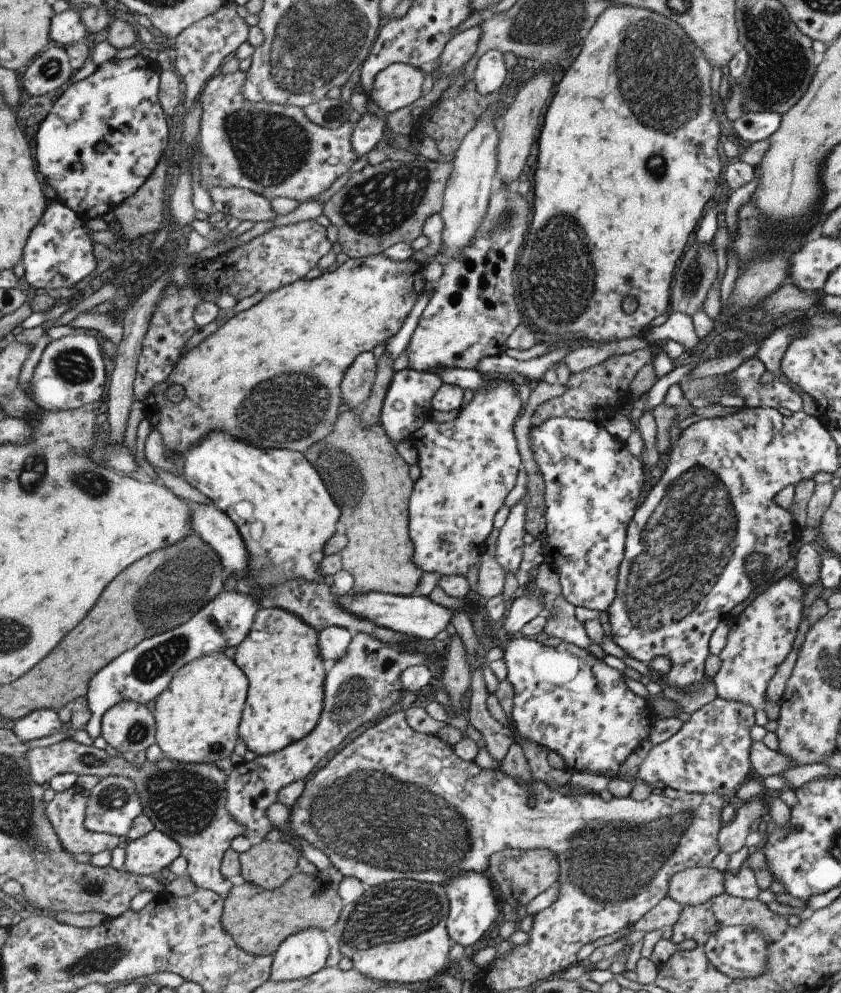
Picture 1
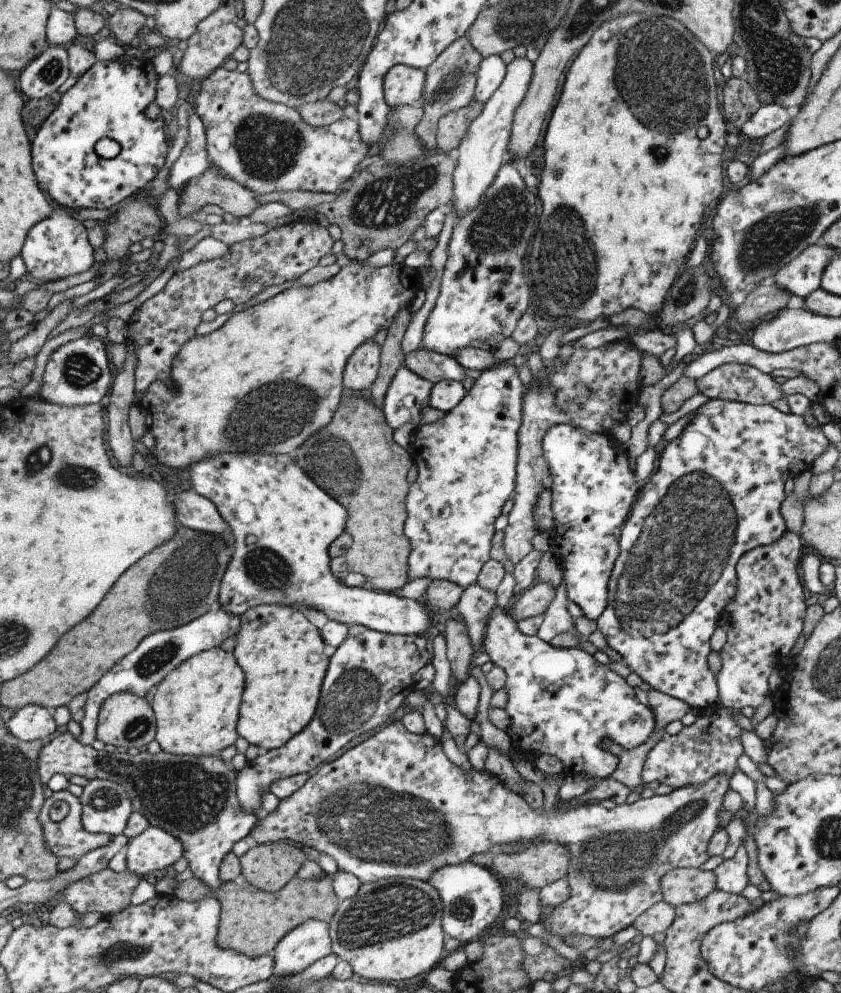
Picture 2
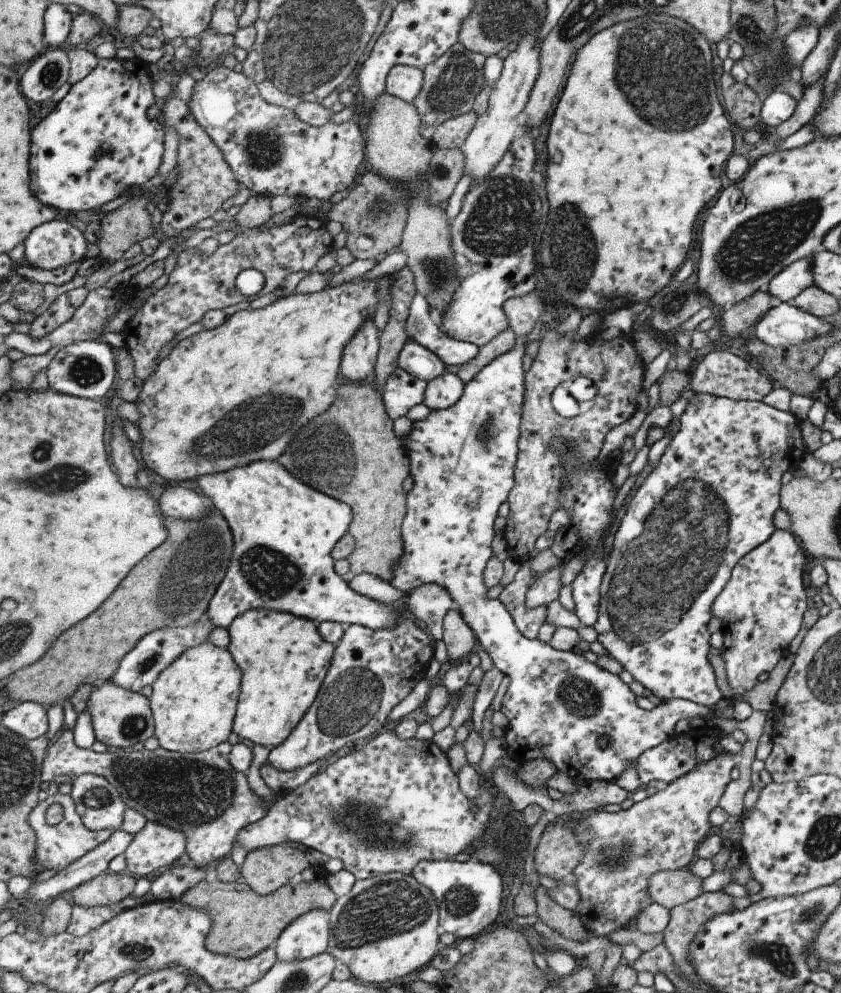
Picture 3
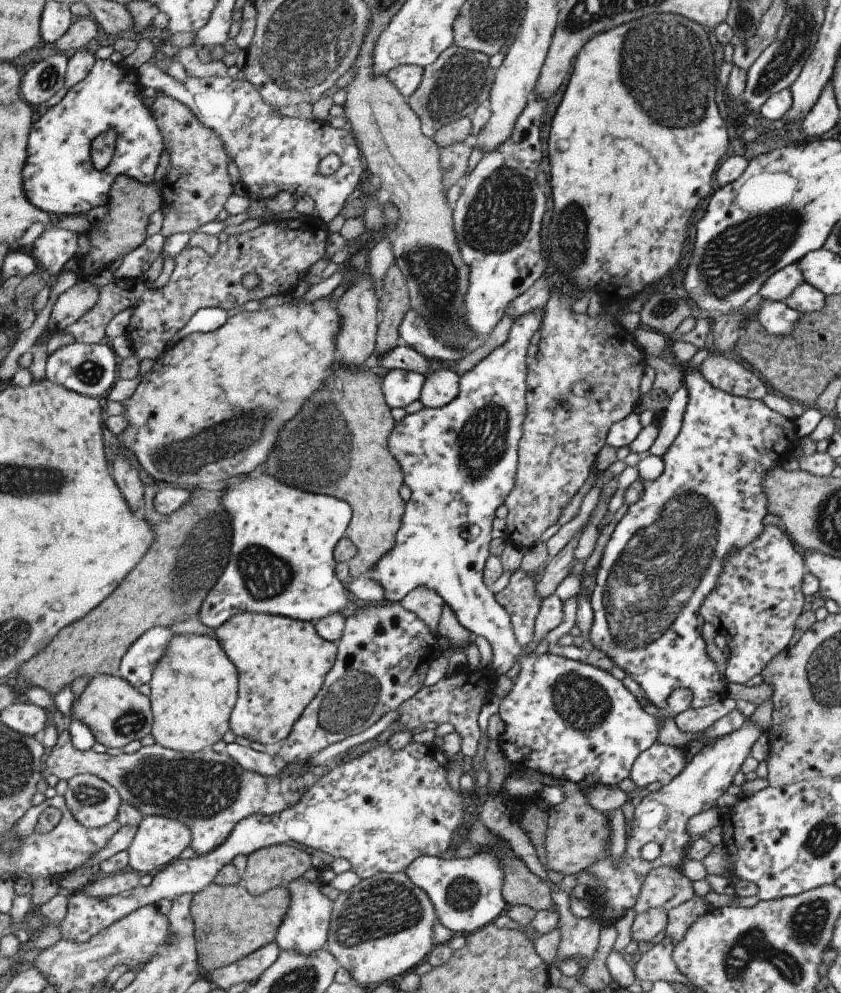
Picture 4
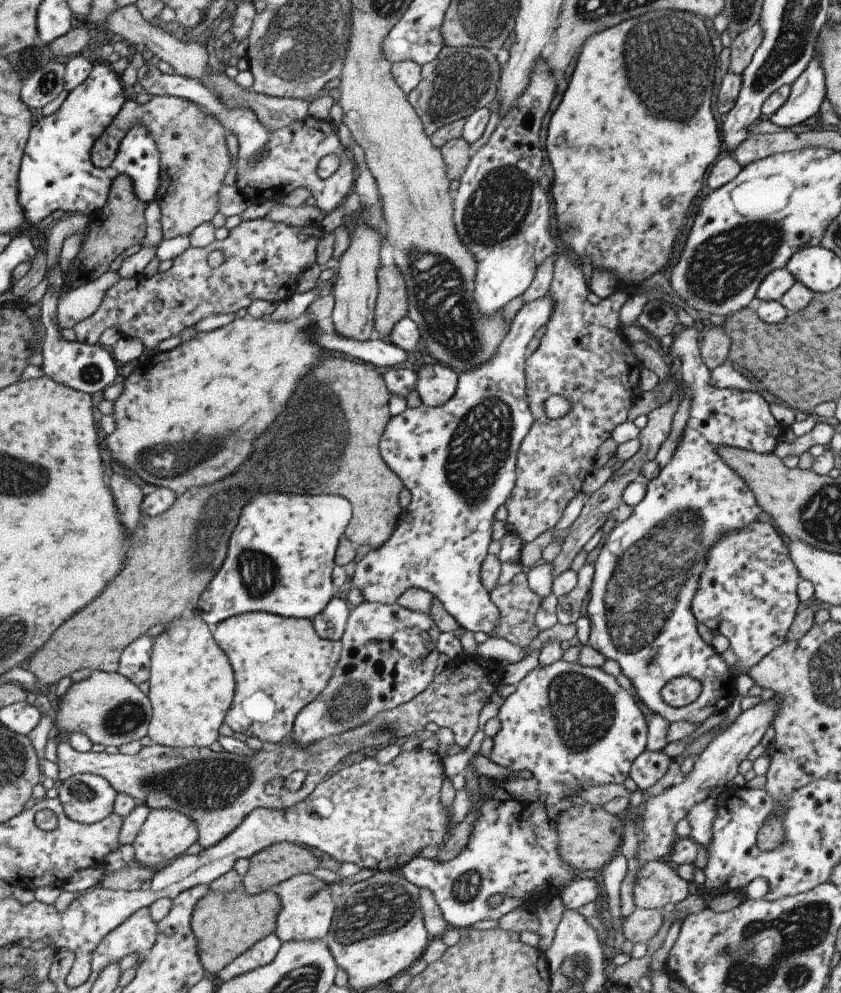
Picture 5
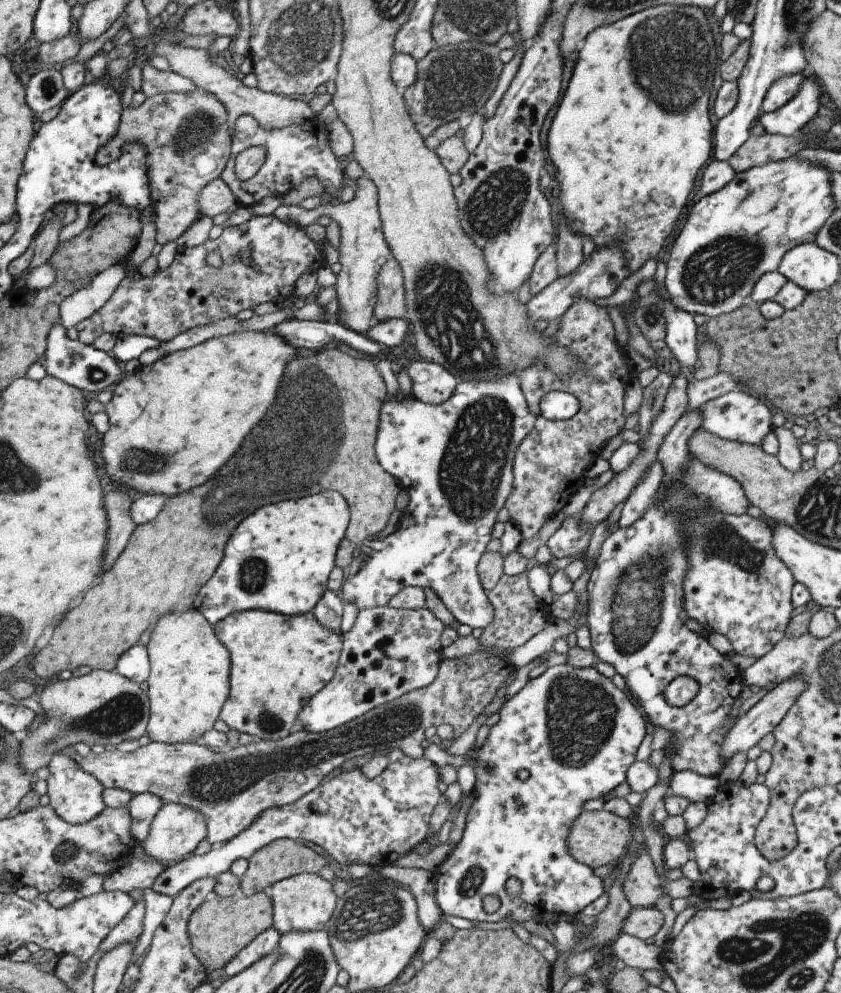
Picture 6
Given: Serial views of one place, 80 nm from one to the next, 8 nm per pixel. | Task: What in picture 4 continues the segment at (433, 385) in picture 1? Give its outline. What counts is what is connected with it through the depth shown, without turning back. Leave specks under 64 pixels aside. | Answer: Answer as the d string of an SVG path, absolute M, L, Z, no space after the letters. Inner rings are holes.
M392 369L381 372L381 392L385 406L389 410L393 408L404 409L408 404L419 400L424 376L417 372L403 372L403 370Z

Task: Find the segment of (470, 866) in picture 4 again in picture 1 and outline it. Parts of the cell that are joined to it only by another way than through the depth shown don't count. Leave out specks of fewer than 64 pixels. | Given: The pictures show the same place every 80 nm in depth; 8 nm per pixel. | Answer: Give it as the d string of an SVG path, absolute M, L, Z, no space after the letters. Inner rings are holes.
M463 871L449 877L441 886L444 888L448 902L446 933L451 943L460 944L462 947L476 944L485 930L496 921L495 918L502 906L496 898L488 876L484 872Z

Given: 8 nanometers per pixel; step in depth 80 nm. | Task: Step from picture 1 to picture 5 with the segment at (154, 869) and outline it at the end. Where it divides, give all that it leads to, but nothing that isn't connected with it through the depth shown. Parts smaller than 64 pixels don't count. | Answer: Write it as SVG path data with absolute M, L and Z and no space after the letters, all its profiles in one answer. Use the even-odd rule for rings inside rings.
M152 810L146 824L143 824L139 836L132 845L135 849L133 863L143 864L147 868L161 871L170 866L175 860L185 855L185 852L199 841L197 824L177 810Z

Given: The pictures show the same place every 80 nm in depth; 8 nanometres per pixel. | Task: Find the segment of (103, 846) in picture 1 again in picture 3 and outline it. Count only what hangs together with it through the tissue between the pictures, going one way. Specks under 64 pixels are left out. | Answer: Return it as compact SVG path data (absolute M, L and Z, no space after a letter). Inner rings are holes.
M53 794L46 800L40 802L39 806L31 812L31 826L34 827L35 833L38 835L37 852L35 852L35 860L47 866L47 869L55 868L56 872L60 869L66 869L71 865L71 862L79 861L79 858L85 854L91 853L103 843L110 841L114 835L112 830L91 831L85 827L82 822L82 815L77 811L76 801L69 794ZM59 803L64 809L64 819L57 825L51 826L45 820L45 814L49 810L51 804Z

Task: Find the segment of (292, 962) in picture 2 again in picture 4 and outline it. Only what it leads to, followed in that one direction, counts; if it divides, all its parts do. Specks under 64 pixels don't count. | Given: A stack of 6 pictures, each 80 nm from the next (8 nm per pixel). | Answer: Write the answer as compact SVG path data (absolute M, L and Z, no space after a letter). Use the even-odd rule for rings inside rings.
M297 878L283 888L291 892L291 904L289 910L282 918L275 934L274 942L279 948L279 952L297 952L303 956L311 954L315 950L322 949L326 944L329 920L331 917L332 901L320 894L319 881L309 882L303 878Z

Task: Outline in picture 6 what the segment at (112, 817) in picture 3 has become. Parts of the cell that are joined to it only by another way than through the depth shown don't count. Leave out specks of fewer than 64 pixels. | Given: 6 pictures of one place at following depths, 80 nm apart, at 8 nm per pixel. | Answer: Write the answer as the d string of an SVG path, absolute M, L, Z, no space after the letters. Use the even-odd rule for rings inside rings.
M70 752L53 754L50 765L48 782L48 796L50 804L57 810L57 814L69 823L82 824L91 822L99 814L107 810L105 804L105 786L95 776L88 774L70 757Z

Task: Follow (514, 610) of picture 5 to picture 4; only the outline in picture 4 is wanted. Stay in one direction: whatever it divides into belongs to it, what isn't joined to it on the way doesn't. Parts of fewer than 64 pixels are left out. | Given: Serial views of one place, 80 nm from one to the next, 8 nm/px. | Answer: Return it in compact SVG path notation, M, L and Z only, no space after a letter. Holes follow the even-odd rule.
M517 569L511 574L507 586L494 595L495 601L509 616L515 641L523 645L532 641L534 619L542 602L533 584L529 574Z

